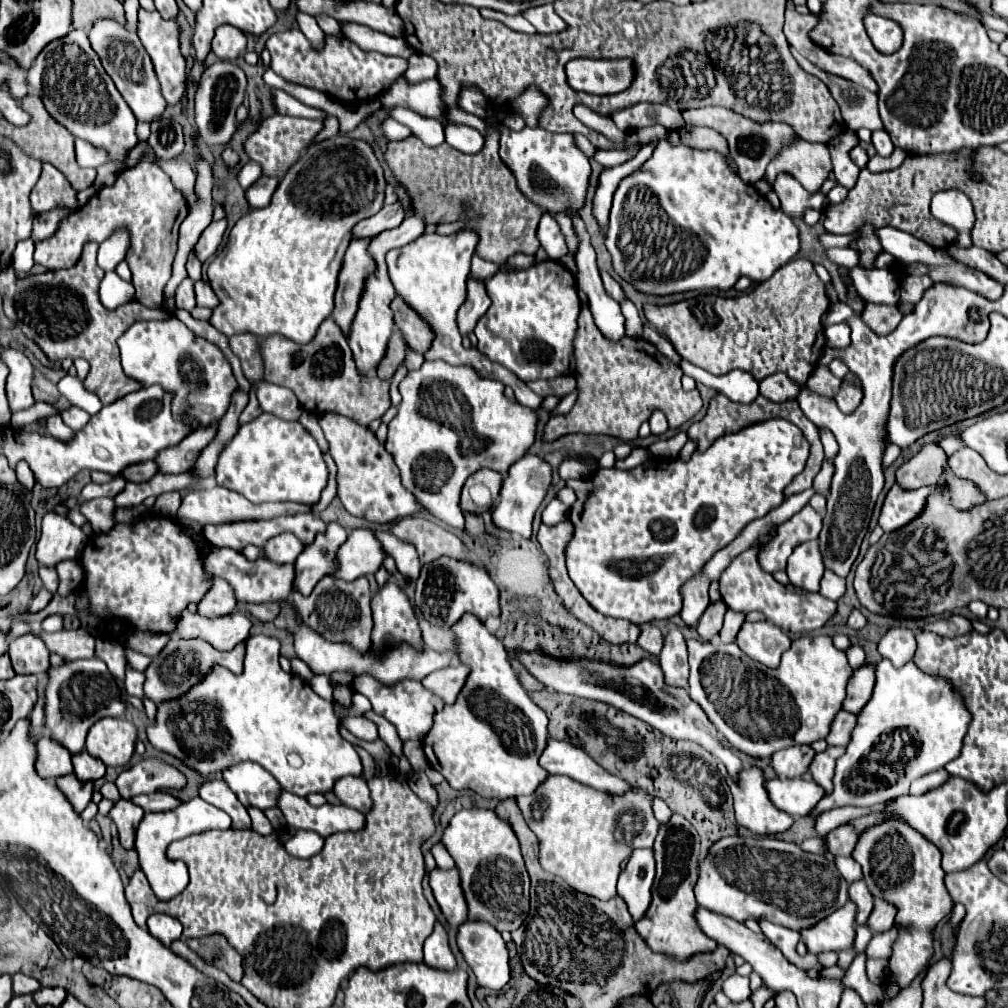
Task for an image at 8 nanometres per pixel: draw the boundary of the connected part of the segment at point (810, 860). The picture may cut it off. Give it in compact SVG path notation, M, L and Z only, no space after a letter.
M736 835L714 843L710 857L700 861L696 899L700 907L740 923L746 919L766 919L792 931L804 931L848 901L848 881L826 855L806 853L788 841Z

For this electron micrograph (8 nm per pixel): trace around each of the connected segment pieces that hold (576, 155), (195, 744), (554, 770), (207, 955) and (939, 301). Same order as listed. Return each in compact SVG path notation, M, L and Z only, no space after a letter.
M496 125L500 133L500 157L514 171L518 179L520 191L534 199L534 203L542 205L546 211L566 211L566 203L574 203L574 207L582 207L590 163L582 151L576 151L572 135L566 133L550 133L544 129L524 127L522 131L510 131L506 125Z
M250 635L246 637L246 659L244 659L244 671L240 675L234 675L230 673L226 667L220 667L220 665L214 665L194 687L190 687L184 695L180 695L178 699L170 699L170 701L162 701L158 703L158 715L156 715L156 721L154 725L148 727L148 741L152 743L154 749L162 751L162 753L168 753L176 759L180 759L184 765L188 765L190 769L198 771L202 777L210 777L214 773L222 773L224 769L240 763L240 761L256 761L260 763L266 771L270 771L280 783L282 787L288 791L288 793L294 793L298 797L306 797L308 793L326 793L326 791L332 791L334 787L334 781L340 779L340 777L346 777L346 775L358 775L362 773L362 763L360 763L360 757L354 749L352 743L348 743L340 731L338 731L338 715L334 713L334 703L332 701L326 701L322 697L318 697L310 685L306 681L302 681L300 677L292 675L292 673L284 673L280 663L278 663L278 651L280 651L280 641L274 639L274 637L268 637L268 635Z
M548 739L540 755L540 765L552 775L570 775L574 781L596 787L598 791L624 793L630 789L626 781L610 775L586 751L582 751L582 747L576 747L568 741Z
M206 935L198 939L186 939L188 947L198 953L206 963L222 969L230 975L230 979L240 981L242 971L242 955L228 943L224 935Z
M936 283L926 291L922 301L914 307L914 313L908 313L900 325L886 337L874 335L864 323L861 314L856 314L846 303L838 301L830 304L828 310L822 316L824 326L835 323L846 322L852 327L852 343L846 349L830 349L826 347L822 351L819 365L828 366L832 359L842 359L850 367L854 375L858 375L862 387L864 387L864 399L856 407L854 413L844 415L842 411L834 409L832 401L816 395L808 389L802 389L796 397L800 409L804 415L812 421L818 423L818 427L828 427L838 445L840 451L834 459L834 477L830 485L830 495L828 495L828 509L824 515L824 527L820 533L820 547L824 555L826 569L836 571L836 575L846 577L852 563L858 557L860 543L868 531L868 523L874 511L874 505L878 501L878 495L884 487L884 475L882 475L882 451L884 451L884 425L886 425L886 415L890 409L890 399L892 399L892 375L894 375L894 363L898 357L916 347L920 341L942 335L942 337L956 337L966 343L980 343L988 335L988 313L994 311L992 301L984 301L984 297L958 287L958 285L948 285L948 283Z

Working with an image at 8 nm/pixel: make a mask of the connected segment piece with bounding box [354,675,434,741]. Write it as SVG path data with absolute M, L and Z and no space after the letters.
M362 675L362 679L354 679L354 691L370 699L372 711L386 717L398 729L402 741L422 739L422 735L430 731L430 723L434 717L434 705L432 705L434 695L430 695L430 691L426 691L420 681L406 679L406 681L398 681L394 687L382 687L380 683L376 683L376 679L370 679L370 675Z

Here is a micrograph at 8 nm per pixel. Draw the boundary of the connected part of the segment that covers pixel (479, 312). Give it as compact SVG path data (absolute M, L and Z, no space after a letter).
M468 279L468 297L458 309L460 333L462 335L470 333L476 327L478 319L488 311L488 307L490 307L490 297L486 293L484 279Z

